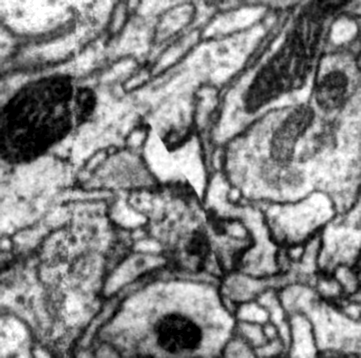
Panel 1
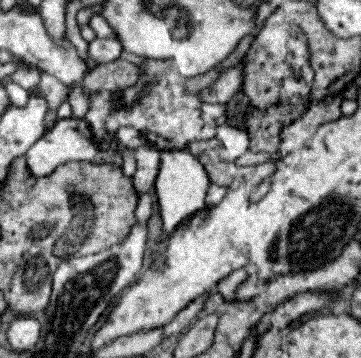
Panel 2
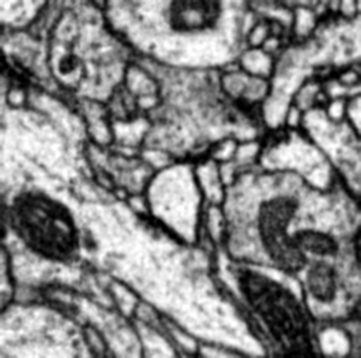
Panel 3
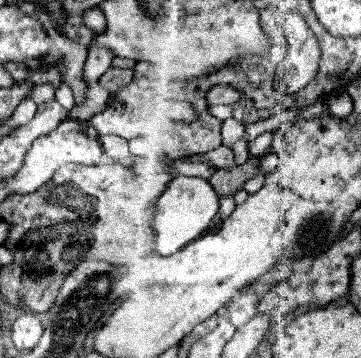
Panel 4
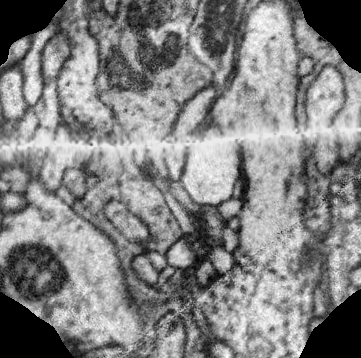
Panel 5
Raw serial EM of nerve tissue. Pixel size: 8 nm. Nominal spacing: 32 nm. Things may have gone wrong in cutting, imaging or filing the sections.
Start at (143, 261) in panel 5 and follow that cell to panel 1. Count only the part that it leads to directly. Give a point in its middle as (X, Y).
(133, 267)

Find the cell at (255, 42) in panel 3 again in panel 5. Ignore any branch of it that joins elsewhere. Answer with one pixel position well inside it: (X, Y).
(11, 200)

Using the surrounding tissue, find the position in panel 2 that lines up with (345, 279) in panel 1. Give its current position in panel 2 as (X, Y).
(15, 87)

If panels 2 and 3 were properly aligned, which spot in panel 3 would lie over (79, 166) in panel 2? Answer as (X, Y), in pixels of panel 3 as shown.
(277, 176)

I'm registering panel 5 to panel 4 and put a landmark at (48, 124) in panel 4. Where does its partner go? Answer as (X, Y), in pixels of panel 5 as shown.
(54, 104)

